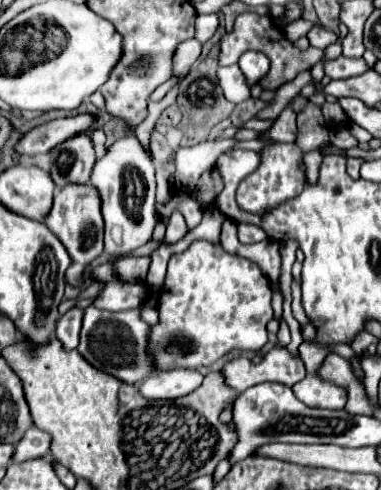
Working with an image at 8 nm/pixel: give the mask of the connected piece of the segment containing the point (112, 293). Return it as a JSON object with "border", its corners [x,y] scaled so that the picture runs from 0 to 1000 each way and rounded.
{"border":[[[291,537],[255,545],[244,553],[244,569],[281,578],[249,614],[249,627],[260,627],[260,631],[323,635],[323,631],[370,627],[391,602],[381,578],[318,578],[297,557]]]}

